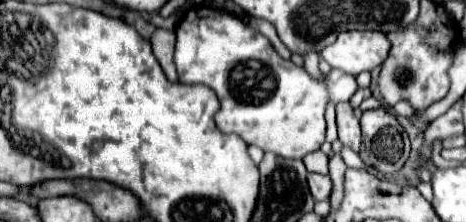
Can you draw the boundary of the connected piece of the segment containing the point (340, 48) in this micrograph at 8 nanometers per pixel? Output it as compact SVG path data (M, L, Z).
M343 31L337 41L321 51L333 69L341 69L349 75L371 71L379 67L389 53L389 41L381 31Z

